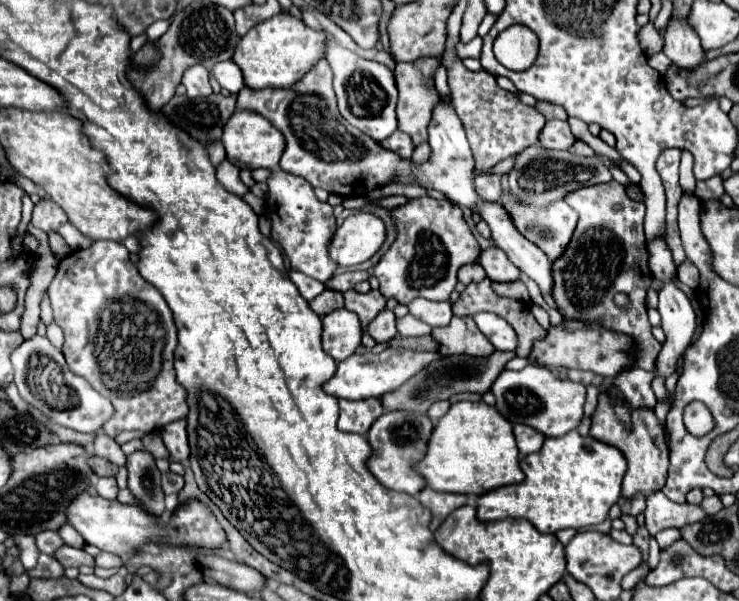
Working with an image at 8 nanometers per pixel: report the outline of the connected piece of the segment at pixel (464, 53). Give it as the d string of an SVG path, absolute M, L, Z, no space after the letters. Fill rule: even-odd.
M481 36L473 38L473 42L469 42L469 44L465 44L465 46L461 46L461 42L459 42L459 44L457 44L457 54L459 54L459 58L461 58L461 60L463 60L463 58L479 58L479 54L481 54L481 44L483 44Z

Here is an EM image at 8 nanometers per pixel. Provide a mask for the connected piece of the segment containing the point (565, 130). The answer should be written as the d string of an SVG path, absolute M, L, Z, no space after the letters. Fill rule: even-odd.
M549 120L545 130L541 130L541 144L547 150L569 150L575 142L575 136L567 122L563 120Z

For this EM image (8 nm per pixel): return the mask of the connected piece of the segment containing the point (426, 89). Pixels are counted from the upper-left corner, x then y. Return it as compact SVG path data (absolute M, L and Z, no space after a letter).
M417 58L415 62L401 62L395 68L395 82L399 88L399 102L397 102L397 120L399 120L399 130L409 134L417 144L427 140L427 126L433 118L433 110L437 106L437 88L433 82L435 70L439 66L439 58Z

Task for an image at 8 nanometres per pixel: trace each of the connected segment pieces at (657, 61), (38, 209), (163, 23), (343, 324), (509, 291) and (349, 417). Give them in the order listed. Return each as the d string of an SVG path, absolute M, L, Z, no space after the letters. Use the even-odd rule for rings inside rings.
M663 52L654 54L647 58L648 64L663 75L668 67L672 64L669 58Z
M41 198L35 204L33 226L41 228L45 232L51 232L51 230L57 230L59 226L63 226L65 222L67 222L67 216L63 214L61 206L57 206L51 198Z
M157 20L157 22L153 22L153 24L145 30L145 34L147 34L147 38L149 38L151 42L155 42L155 40L159 40L159 38L167 32L167 28L169 28L169 20Z
M347 308L333 310L323 316L323 348L335 362L349 358L361 346L361 328L363 326L361 320L357 320L357 314Z
M521 280L509 282L509 284L497 284L497 282L493 282L491 286L493 286L493 290L495 290L499 296L513 298L513 300L519 300L519 302L525 302L525 304L531 302L531 300L529 300L529 292L527 292L527 288L525 288L525 284L523 284Z
M377 398L365 400L339 400L339 430L367 434L375 418L379 418L385 410Z

